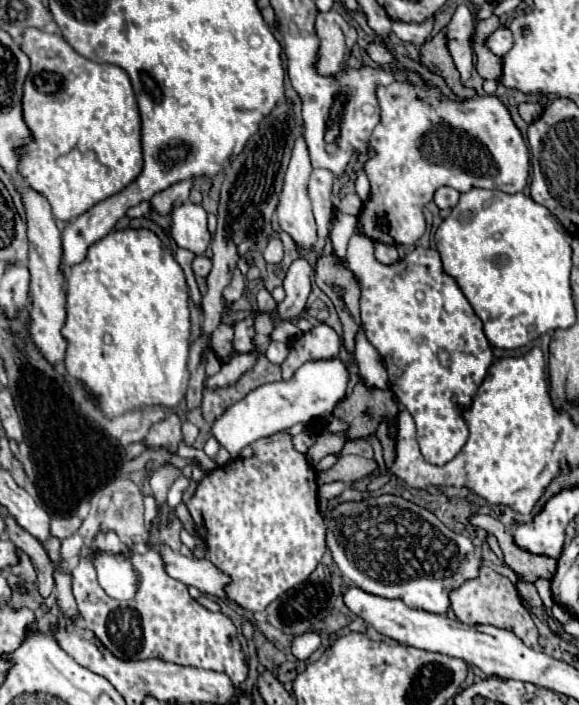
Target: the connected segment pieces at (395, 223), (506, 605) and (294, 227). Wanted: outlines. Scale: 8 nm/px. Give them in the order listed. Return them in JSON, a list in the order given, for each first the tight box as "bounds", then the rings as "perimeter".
[{"bounds":[360,74,530,246],"perimeter":[[[410,74],[410,84],[394,82],[392,86],[378,88],[380,102],[380,124],[370,136],[372,158],[366,162],[366,174],[372,186],[370,198],[364,202],[360,222],[362,232],[384,244],[408,246],[414,244],[426,230],[422,208],[428,204],[440,186],[454,186],[458,192],[468,192],[470,188],[500,190],[506,194],[522,192],[528,184],[530,172],[530,152],[522,140],[520,130],[510,118],[510,112],[496,96],[484,96],[478,100],[452,102],[440,96],[436,88],[428,88],[418,74]]]},{"bounds":[450,566,538,648],"perimeter":[[[482,566],[480,576],[476,580],[466,580],[460,588],[456,588],[450,594],[450,602],[452,602],[452,610],[458,616],[458,620],[462,620],[464,624],[490,624],[496,628],[504,628],[514,632],[518,638],[522,638],[522,642],[530,648],[538,648],[538,628],[530,616],[530,612],[526,610],[526,606],[522,604],[516,586],[504,578],[502,574],[498,574],[496,570],[492,570],[490,566]]]},{"bounds":[276,134,316,252],"perimeter":[[[300,134],[292,148],[292,160],[288,164],[288,172],[284,178],[284,190],[280,196],[278,210],[276,210],[280,228],[300,246],[300,252],[308,252],[308,248],[316,242],[316,222],[314,222],[314,214],[312,214],[312,206],[310,206],[310,198],[308,198],[310,172],[312,172],[312,166],[310,166],[310,158],[308,158],[308,150],[306,150],[306,140]]]}]

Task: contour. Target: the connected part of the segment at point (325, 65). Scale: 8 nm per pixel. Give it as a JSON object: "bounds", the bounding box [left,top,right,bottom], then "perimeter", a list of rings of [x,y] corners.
{"bounds":[316,12,356,74],"perimeter":[[[318,12],[316,34],[320,38],[320,74],[336,74],[346,68],[350,50],[356,42],[356,30],[338,12]]]}

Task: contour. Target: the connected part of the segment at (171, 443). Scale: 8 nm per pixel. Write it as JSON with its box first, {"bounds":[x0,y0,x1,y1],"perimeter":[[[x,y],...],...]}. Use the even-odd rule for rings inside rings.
{"bounds":[146,414,182,452],"perimeter":[[[170,414],[166,420],[154,424],[146,436],[146,444],[154,448],[168,448],[170,452],[176,452],[178,442],[182,442],[180,422],[182,420],[176,414]]]}

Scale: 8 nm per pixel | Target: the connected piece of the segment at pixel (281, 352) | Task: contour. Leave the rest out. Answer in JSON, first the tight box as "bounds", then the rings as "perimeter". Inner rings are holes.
{"bounds":[264,342,288,364],"perimeter":[[[270,342],[270,346],[266,348],[264,354],[266,354],[266,358],[268,358],[270,362],[274,362],[274,364],[282,364],[284,358],[288,356],[288,346],[282,344],[282,342]]]}

